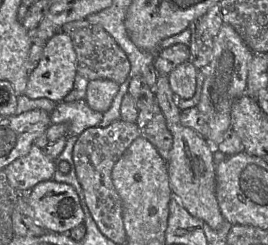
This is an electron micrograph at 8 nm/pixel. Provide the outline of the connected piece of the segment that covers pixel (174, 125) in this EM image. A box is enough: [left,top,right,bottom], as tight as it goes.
[154,75,224,229]

